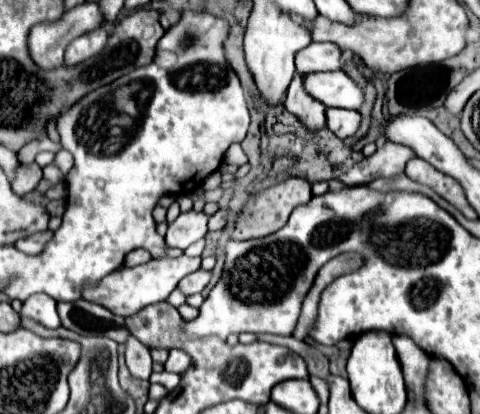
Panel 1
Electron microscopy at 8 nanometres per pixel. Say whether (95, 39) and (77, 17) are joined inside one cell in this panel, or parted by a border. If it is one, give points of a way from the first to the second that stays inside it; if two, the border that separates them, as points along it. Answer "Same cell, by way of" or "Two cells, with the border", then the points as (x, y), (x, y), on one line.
Two cells, with the border (63, 63), (65, 49), (74, 38), (90, 32), (90, 30), (104, 27)

